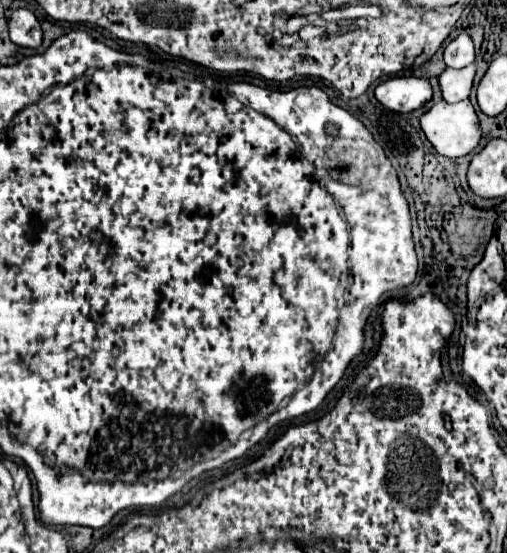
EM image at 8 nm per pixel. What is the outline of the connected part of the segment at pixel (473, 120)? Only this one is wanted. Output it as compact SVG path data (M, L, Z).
M469 99L459 101L459 103L445 103L445 101L435 103L427 113L421 115L421 129L431 141L431 145L437 149L437 153L451 157L451 159L471 153L481 141L479 119Z

